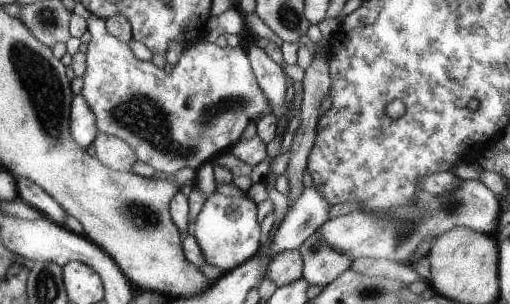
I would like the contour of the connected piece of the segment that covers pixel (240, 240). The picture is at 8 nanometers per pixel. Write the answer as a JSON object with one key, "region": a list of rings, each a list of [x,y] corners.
{"region":[[[214,192],[206,197],[202,210],[189,226],[188,233],[198,241],[204,260],[218,266],[222,273],[244,265],[260,251],[260,222],[256,218],[256,204],[249,198],[235,198]]]}

